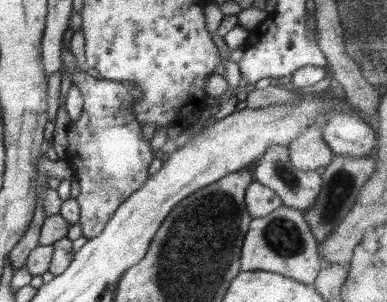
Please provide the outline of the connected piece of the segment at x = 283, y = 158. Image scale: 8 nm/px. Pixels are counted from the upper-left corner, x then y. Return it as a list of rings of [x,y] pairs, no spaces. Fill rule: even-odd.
[[[271,145],[266,153],[252,167],[254,180],[276,192],[281,197],[283,205],[294,207],[304,213],[312,207],[322,191],[322,176],[315,170],[302,171],[291,164],[288,146]]]

